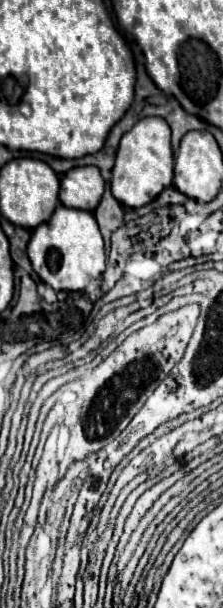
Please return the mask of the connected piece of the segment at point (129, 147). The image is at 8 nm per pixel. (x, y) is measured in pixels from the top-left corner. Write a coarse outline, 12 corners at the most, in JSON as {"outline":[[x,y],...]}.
{"outline":[[141,119],[121,137],[111,193],[151,203],[173,181],[171,129]]}

